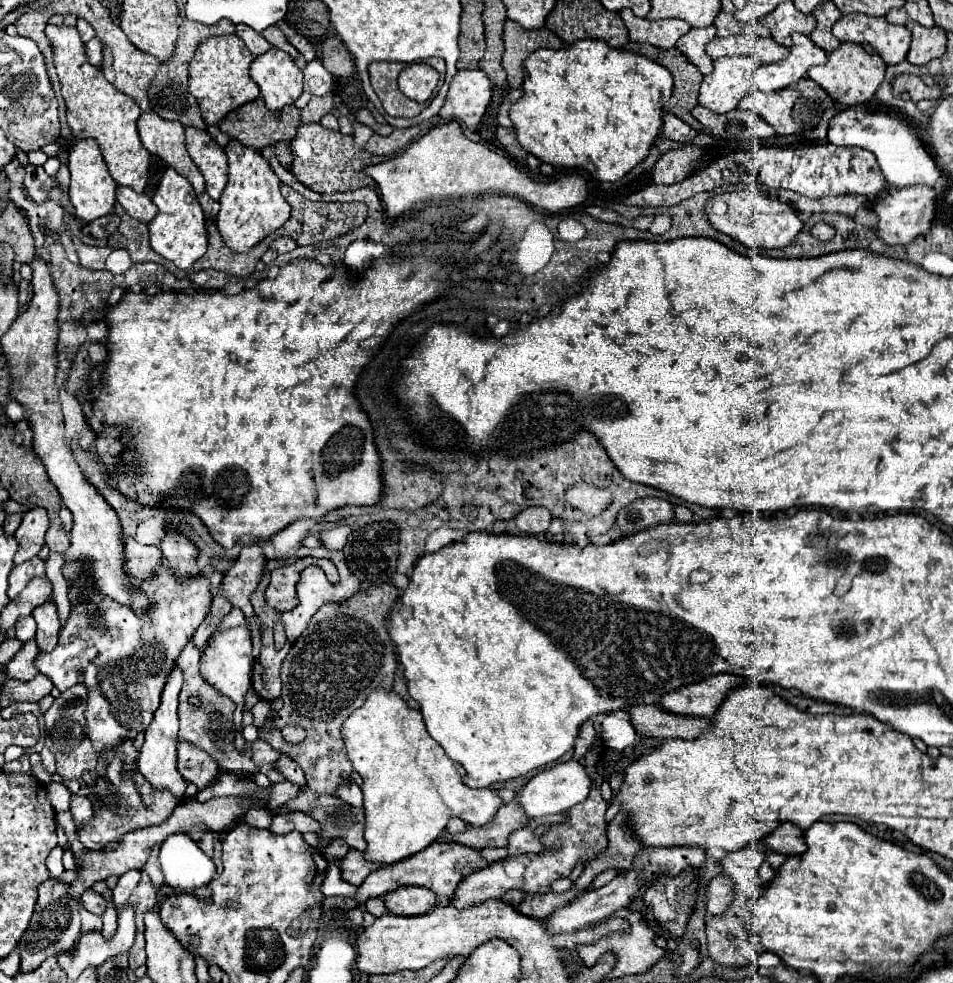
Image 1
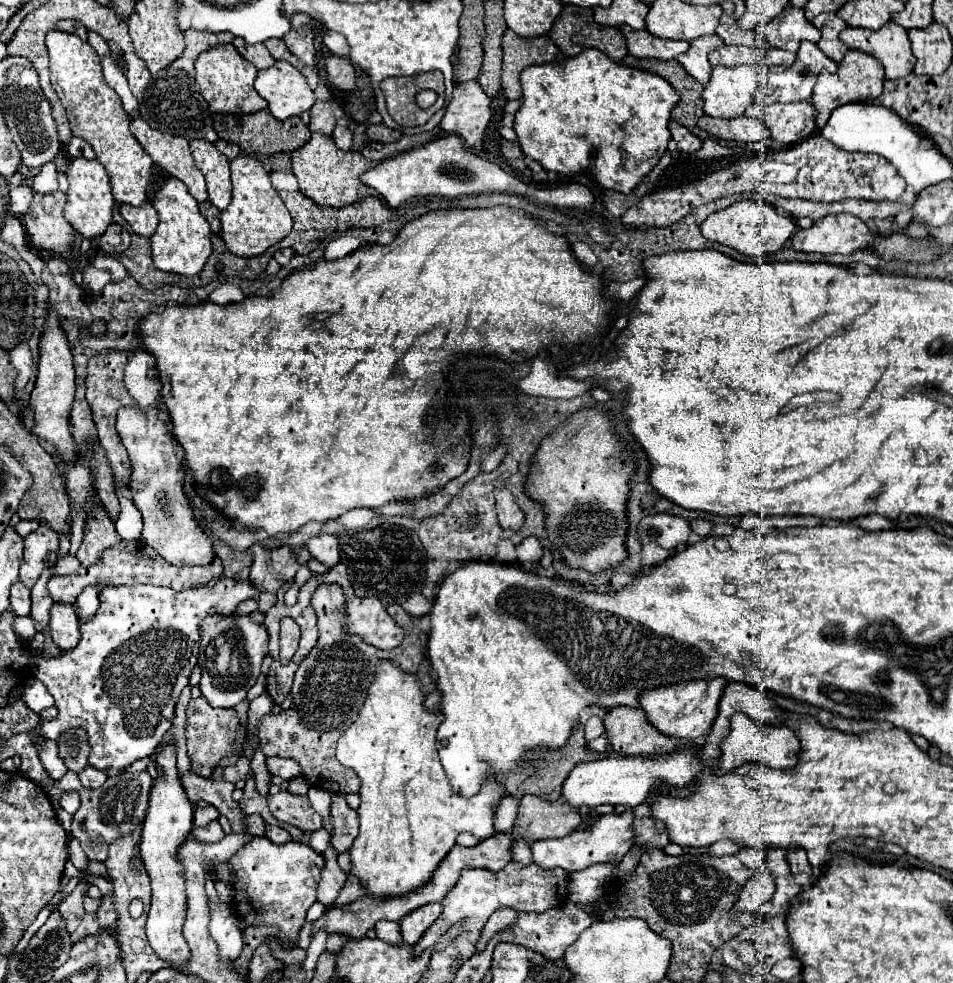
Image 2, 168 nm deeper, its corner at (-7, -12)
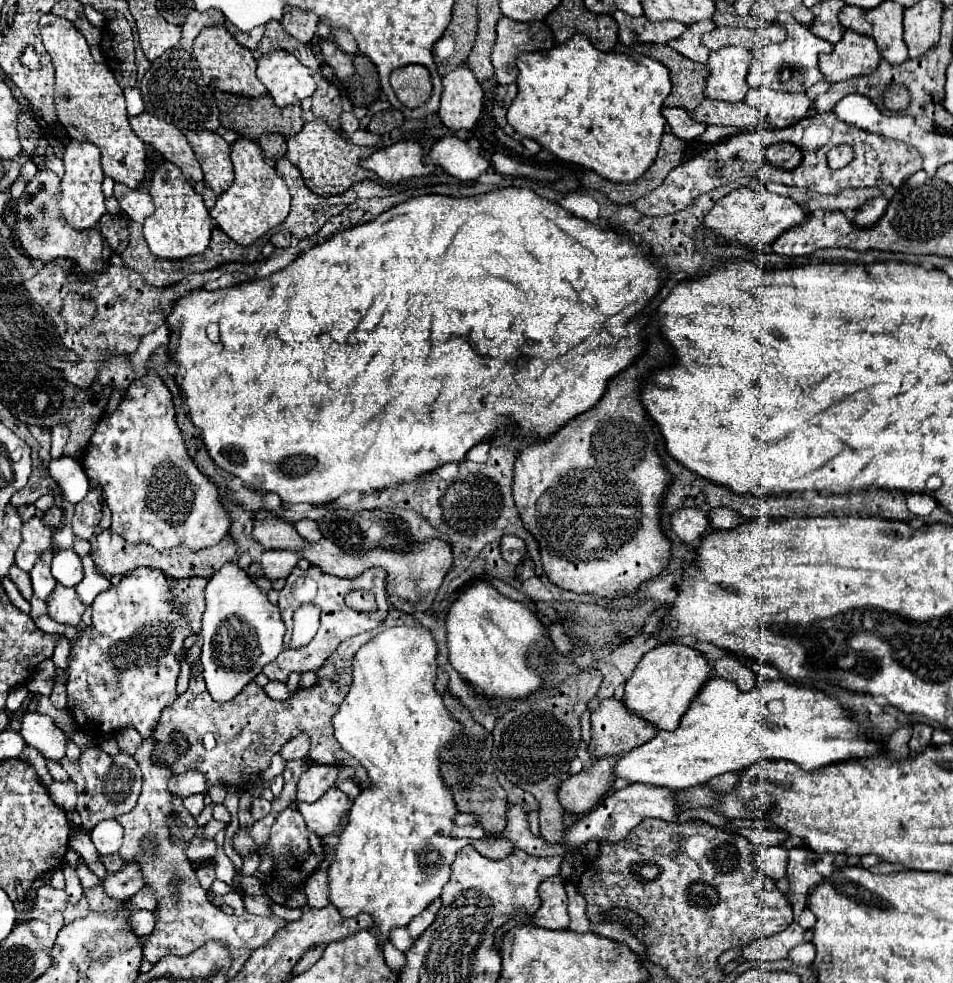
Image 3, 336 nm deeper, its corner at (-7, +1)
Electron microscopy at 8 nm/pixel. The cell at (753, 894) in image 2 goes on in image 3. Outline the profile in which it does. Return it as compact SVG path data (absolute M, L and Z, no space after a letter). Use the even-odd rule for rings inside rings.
M768 847L764 849L756 861L754 861L754 867L758 873L778 881L786 875L786 859L788 859L788 851L784 851L782 847Z

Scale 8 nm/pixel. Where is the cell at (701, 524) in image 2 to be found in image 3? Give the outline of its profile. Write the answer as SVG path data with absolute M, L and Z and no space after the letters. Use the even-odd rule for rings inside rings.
M728 507L710 509L708 519L710 519L712 529L732 529L740 523L740 515L736 511L730 511Z

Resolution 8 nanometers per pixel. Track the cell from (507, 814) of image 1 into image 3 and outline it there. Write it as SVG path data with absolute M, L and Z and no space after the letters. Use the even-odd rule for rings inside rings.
M610 757L596 759L590 771L580 771L578 775L568 777L558 789L558 801L564 813L584 815L594 809L610 791L612 781L614 775L610 775Z

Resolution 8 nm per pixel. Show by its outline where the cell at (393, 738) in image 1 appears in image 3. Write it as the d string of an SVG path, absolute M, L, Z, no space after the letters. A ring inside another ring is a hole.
M384 629L354 655L354 681L350 693L332 719L336 741L366 769L370 787L354 799L348 825L334 847L336 861L328 869L330 903L338 907L344 917L370 913L374 925L382 931L382 935L378 935L380 945L384 945L392 927L408 925L414 915L440 897L442 887L450 879L450 863L456 855L456 839L450 833L454 817L460 811L454 801L454 791L440 773L440 755L464 727L452 717L442 695L434 689L436 671L436 645L428 629Z

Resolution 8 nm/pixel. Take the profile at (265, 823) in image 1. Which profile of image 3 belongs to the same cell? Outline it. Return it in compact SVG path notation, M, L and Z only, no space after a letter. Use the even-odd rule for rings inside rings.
M188 769L186 773L172 775L168 789L170 789L170 793L176 793L180 797L188 797L188 795L194 795L194 793L204 795L204 793L208 793L208 781L204 779L202 773Z

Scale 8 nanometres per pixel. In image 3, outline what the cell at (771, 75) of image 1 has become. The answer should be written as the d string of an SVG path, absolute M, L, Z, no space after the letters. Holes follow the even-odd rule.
M778 15L778 23L788 31L788 39L780 45L760 47L752 53L752 67L748 73L750 87L768 87L776 91L808 91L822 79L818 71L818 53L830 53L832 45L818 39L806 25L794 21L790 15Z

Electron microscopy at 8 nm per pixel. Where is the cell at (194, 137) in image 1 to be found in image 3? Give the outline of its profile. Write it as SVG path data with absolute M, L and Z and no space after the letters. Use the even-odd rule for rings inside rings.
M186 131L188 143L202 165L204 181L220 195L232 185L230 145L214 131Z

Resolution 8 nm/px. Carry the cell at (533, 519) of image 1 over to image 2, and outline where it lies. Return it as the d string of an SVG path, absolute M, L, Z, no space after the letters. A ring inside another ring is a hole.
M528 536L516 546L516 560L520 564L522 562L538 562L540 558L542 558L542 546L536 536Z

